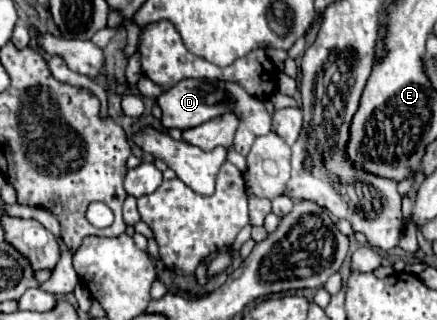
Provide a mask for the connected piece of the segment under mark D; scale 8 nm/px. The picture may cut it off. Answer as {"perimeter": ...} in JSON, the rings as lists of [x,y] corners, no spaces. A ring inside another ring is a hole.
{"perimeter":[[[192,78],[192,80],[180,80],[178,84],[174,84],[172,88],[164,90],[162,96],[156,98],[158,100],[158,106],[162,110],[162,126],[166,130],[170,128],[180,128],[180,130],[186,130],[186,128],[194,128],[194,126],[200,126],[224,112],[234,112],[240,116],[240,126],[236,132],[236,152],[240,152],[242,156],[248,154],[252,142],[262,136],[262,134],[268,134],[270,128],[272,128],[272,118],[270,114],[266,112],[262,100],[250,96],[240,84],[236,82],[222,82],[222,80],[206,80],[206,78]]]}

